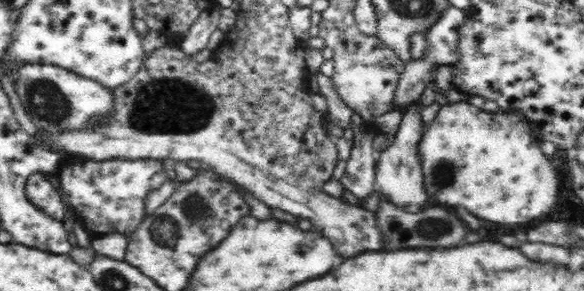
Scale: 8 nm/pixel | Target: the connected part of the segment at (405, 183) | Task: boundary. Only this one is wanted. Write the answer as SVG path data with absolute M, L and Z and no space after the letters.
M420 100L412 102L400 119L394 141L379 153L375 169L375 184L377 191L382 193L391 204L406 210L418 210L429 205L431 200L425 191L424 173L419 154L420 140L423 138L426 125L420 112L424 106Z

